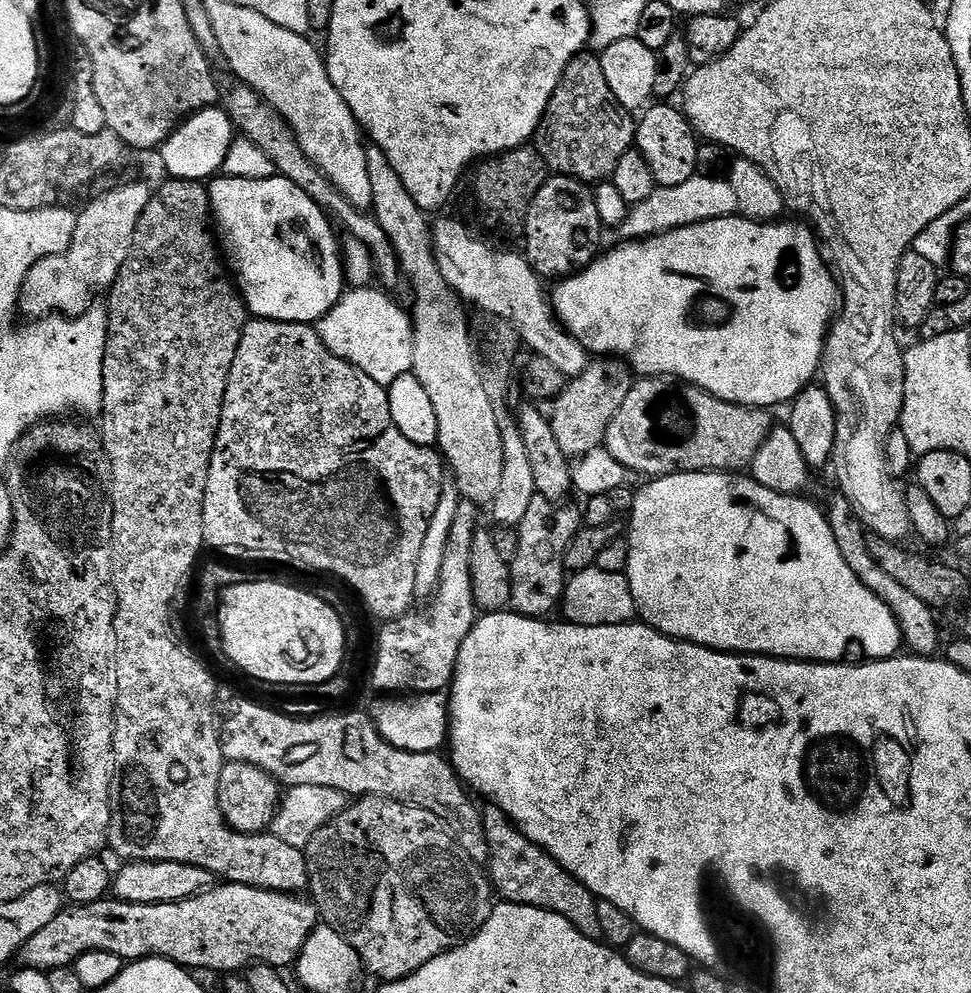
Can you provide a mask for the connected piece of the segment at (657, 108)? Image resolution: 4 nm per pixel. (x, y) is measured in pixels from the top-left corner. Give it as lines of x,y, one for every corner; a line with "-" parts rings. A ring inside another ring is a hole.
656,102
644,108
636,125
634,141
635,147
650,166
657,185
662,188
682,186
682,182
697,175
696,163
700,160
700,148
696,145
698,136
692,123
679,107
671,108
670,105
668,102

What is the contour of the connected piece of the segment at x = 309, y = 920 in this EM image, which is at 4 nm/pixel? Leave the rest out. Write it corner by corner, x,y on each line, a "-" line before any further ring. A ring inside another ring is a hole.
227,882
217,883
215,886
206,889
202,894
198,894
194,898
186,898
182,902
170,902
169,904
131,904
130,902
122,902
115,898
105,898
94,902
93,904
78,904
75,906
65,907
63,912
58,914
58,918
52,919
43,930
38,930
38,934
34,934
34,938
30,938
30,942
26,942
24,947
20,949
18,956
25,968
37,968
40,972
50,973
56,968
71,968
75,965
84,954
90,951
105,951
108,954
117,955
123,962
135,962
137,960
149,960
151,956
162,956
164,959
180,965
181,968
189,970
197,970
196,968
205,968
208,972
220,972
219,974
240,974
249,966
257,964
265,964
277,970
285,970
284,968
292,968
297,963
300,951
306,945
307,939
318,927
318,921
321,919
320,909
316,907
311,899
305,898
300,894
290,892
275,892
274,890
262,890
254,886
246,886
245,884
229,884

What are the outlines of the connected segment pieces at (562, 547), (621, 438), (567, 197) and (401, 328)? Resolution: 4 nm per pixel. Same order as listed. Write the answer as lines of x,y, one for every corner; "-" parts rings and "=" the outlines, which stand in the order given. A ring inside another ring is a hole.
537,494
526,510
526,518
518,525
518,554
510,565
512,570
511,611
522,616
544,618
547,612
557,611
564,594
566,569
564,555
582,527
579,511
567,508
567,503
547,500
=
646,376
633,383
626,402
608,424
603,447
622,466
644,478
673,476
675,472
730,472
744,470
751,465
754,454
762,446
774,427
769,413
762,408
744,408
728,404
704,392
694,384
685,384
671,376
=
549,175
548,181
534,194
528,217
524,219
523,255
541,278
575,276
596,259
600,248
602,223
595,206
593,189
583,180
=
376,286
352,288
318,321
322,342
335,356
354,364
374,382
385,386
394,378
412,372
414,334
409,313
391,300
387,291
-
377,288
377,289
376,289
-
380,291
380,292
379,292

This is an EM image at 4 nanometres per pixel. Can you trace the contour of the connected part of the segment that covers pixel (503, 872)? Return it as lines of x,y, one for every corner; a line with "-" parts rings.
495,806
485,807
482,812
486,842
488,843
487,875
497,893
500,892
509,904
525,904
554,914
562,914
584,936
600,940
602,926
598,926
596,910
597,897
582,882
578,882
554,859
549,852
543,852
530,838
516,829
508,815

